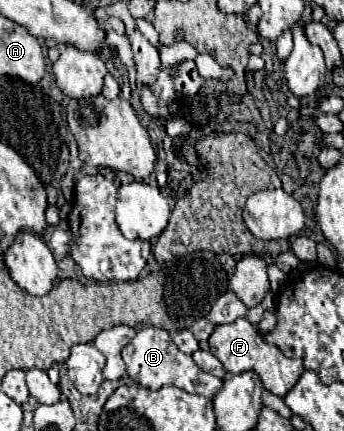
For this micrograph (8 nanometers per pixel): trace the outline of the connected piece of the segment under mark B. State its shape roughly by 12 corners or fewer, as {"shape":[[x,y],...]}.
{"shape":[[146,326],[122,350],[128,376],[212,398],[220,378]]}

